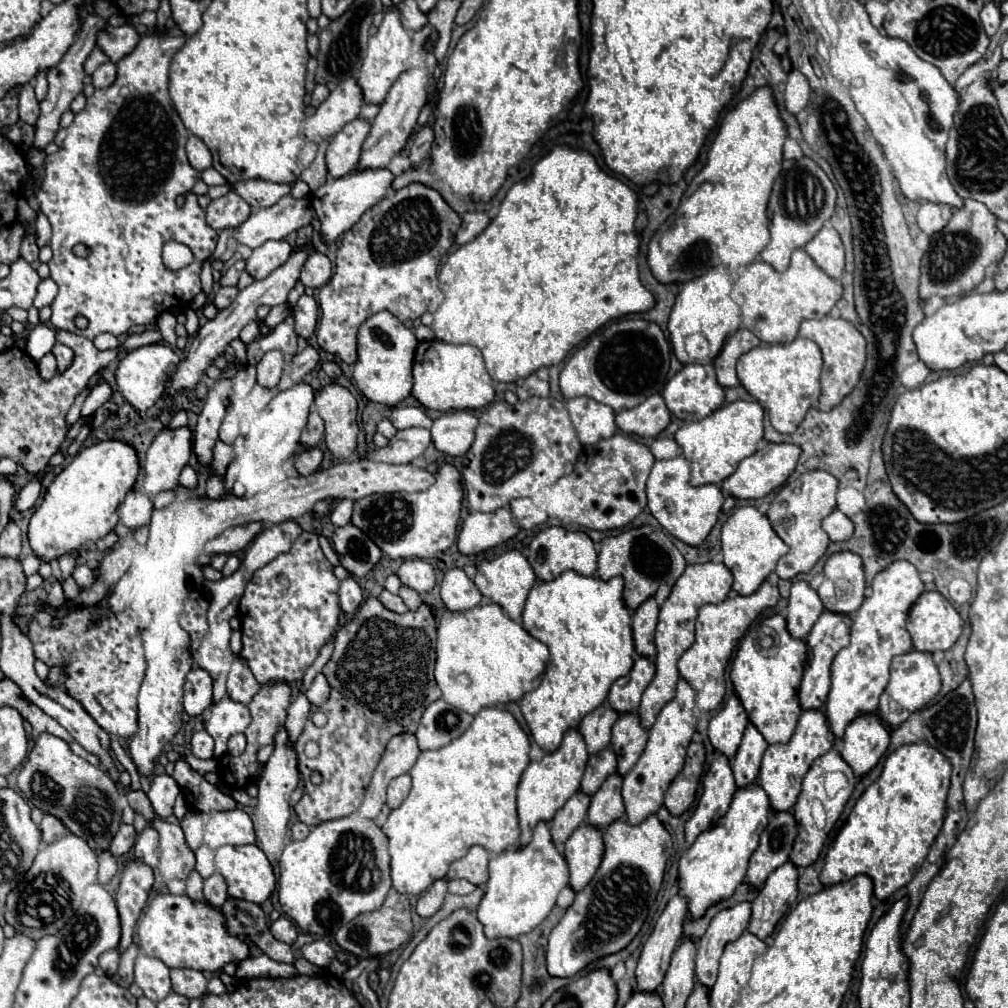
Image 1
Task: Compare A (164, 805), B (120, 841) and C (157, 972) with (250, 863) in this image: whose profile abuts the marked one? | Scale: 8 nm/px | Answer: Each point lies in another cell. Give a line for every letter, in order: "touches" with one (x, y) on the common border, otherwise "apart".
A: apart
B: apart
C: apart

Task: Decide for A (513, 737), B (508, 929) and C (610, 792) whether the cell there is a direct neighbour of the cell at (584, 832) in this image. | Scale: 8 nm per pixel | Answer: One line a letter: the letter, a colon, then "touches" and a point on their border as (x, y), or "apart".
A: apart
B: touches (567, 865)
C: touches (594, 825)

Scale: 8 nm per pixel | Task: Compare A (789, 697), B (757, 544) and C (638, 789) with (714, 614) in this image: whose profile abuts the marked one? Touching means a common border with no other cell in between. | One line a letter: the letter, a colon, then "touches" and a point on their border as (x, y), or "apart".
A: touches (742, 638)
B: touches (754, 591)
C: touches (693, 689)

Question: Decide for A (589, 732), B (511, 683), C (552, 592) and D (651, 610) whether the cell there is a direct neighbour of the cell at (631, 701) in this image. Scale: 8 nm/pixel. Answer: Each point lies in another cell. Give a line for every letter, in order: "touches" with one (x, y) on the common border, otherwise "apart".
A: touches (612, 707)
B: apart
C: touches (620, 677)
D: touches (645, 656)

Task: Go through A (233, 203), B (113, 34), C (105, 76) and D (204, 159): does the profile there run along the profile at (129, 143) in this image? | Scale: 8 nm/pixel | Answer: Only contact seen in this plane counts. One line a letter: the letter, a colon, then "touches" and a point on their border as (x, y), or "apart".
A: touches (207, 222)
B: touches (130, 51)
C: touches (113, 82)
D: touches (187, 157)

